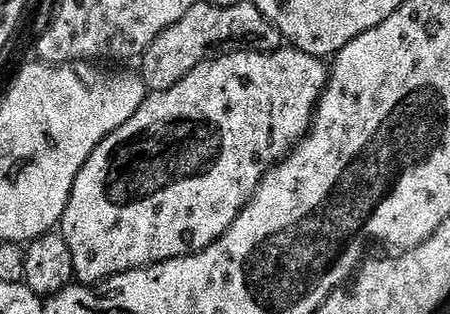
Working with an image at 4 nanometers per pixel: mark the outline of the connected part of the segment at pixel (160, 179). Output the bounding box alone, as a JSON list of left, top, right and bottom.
[60,47,328,285]

